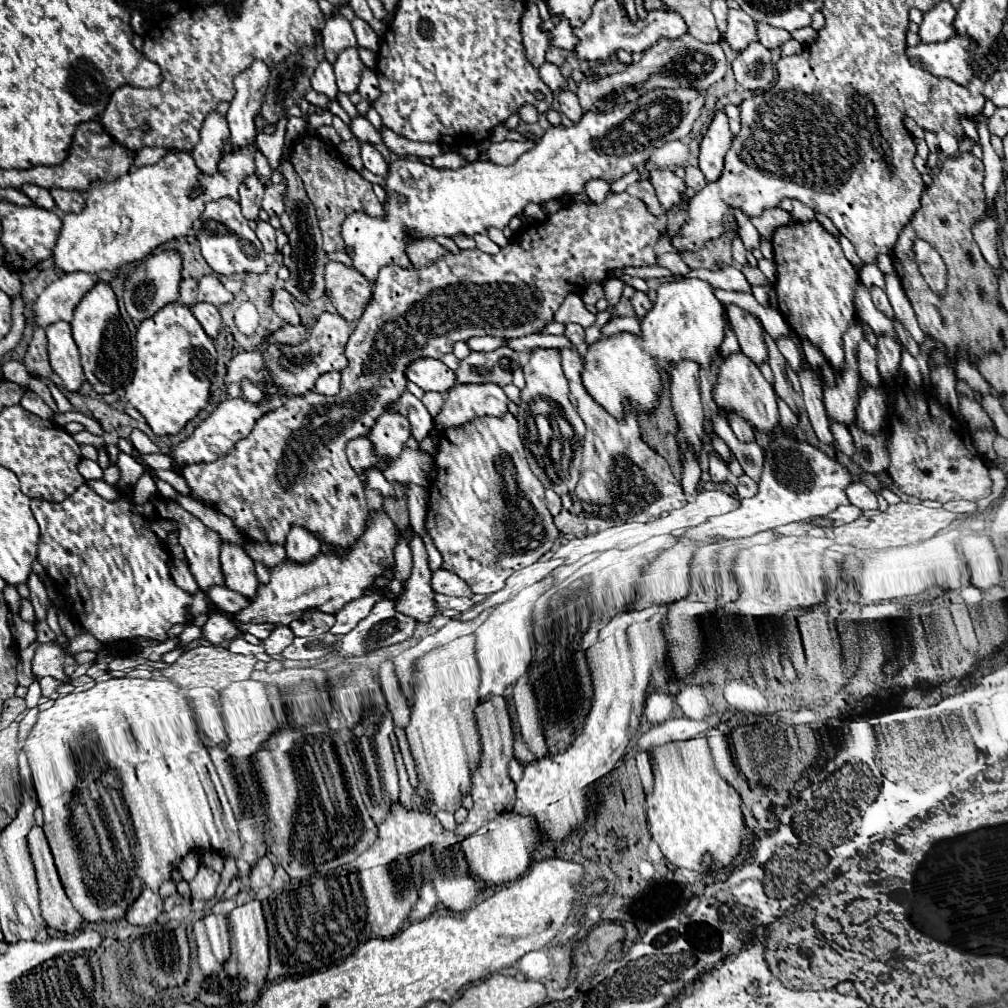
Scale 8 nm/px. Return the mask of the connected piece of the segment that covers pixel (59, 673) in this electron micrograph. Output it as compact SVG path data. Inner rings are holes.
M51 642L51 644L41 644L37 650L35 650L35 656L33 656L33 676L37 680L45 678L45 676L53 676L53 678L59 678L59 680L65 680L65 672L63 672L63 660L65 660L65 652L59 644Z

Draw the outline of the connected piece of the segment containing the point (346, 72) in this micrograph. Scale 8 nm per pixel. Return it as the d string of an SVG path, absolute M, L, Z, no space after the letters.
M357 46L355 48L345 48L337 56L337 62L333 64L333 68L335 68L335 76L337 76L337 88L345 94L355 92L357 86L359 86L359 74L365 68L361 58L359 58Z

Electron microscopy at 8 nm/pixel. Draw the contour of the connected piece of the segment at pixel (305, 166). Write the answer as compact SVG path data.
M315 134L301 136L293 146L291 162L293 162L295 172L301 176L303 184L305 184L309 200L315 206L319 228L323 234L323 250L325 252L345 250L345 244L341 238L341 224L349 214L353 214L357 210L365 210L369 216L381 216L383 214L383 204L377 200L371 182L367 182L365 178L361 178L361 174L357 170L347 166L339 158L335 146L331 148L319 136L315 136Z

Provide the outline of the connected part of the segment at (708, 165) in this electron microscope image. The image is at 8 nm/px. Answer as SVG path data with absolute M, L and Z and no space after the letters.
M717 112L705 138L701 140L701 152L699 152L699 168L707 182L715 182L721 176L723 160L731 146L731 140L733 134L729 130L727 116L723 112Z

